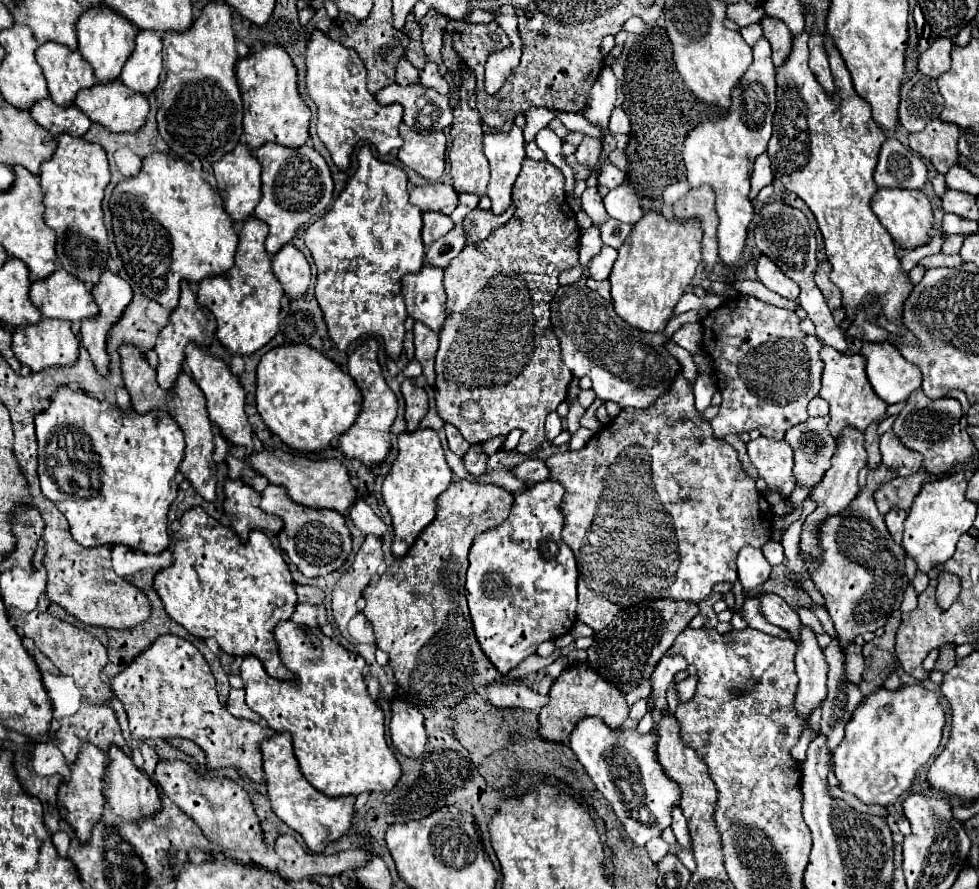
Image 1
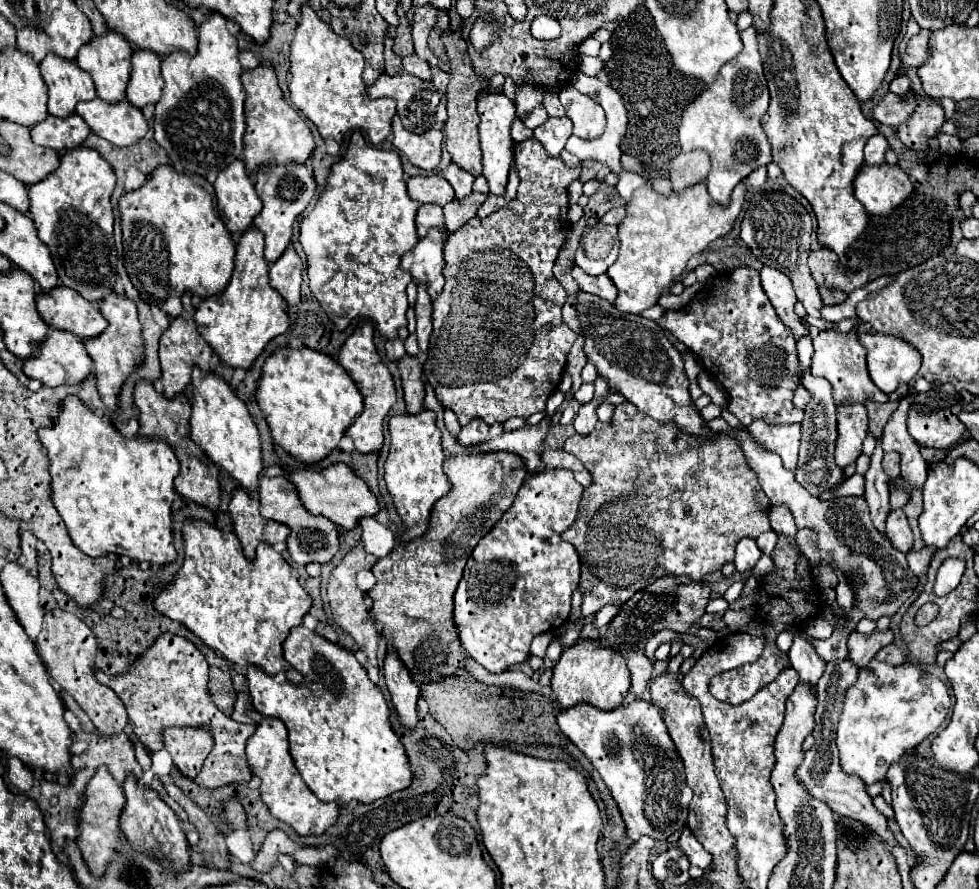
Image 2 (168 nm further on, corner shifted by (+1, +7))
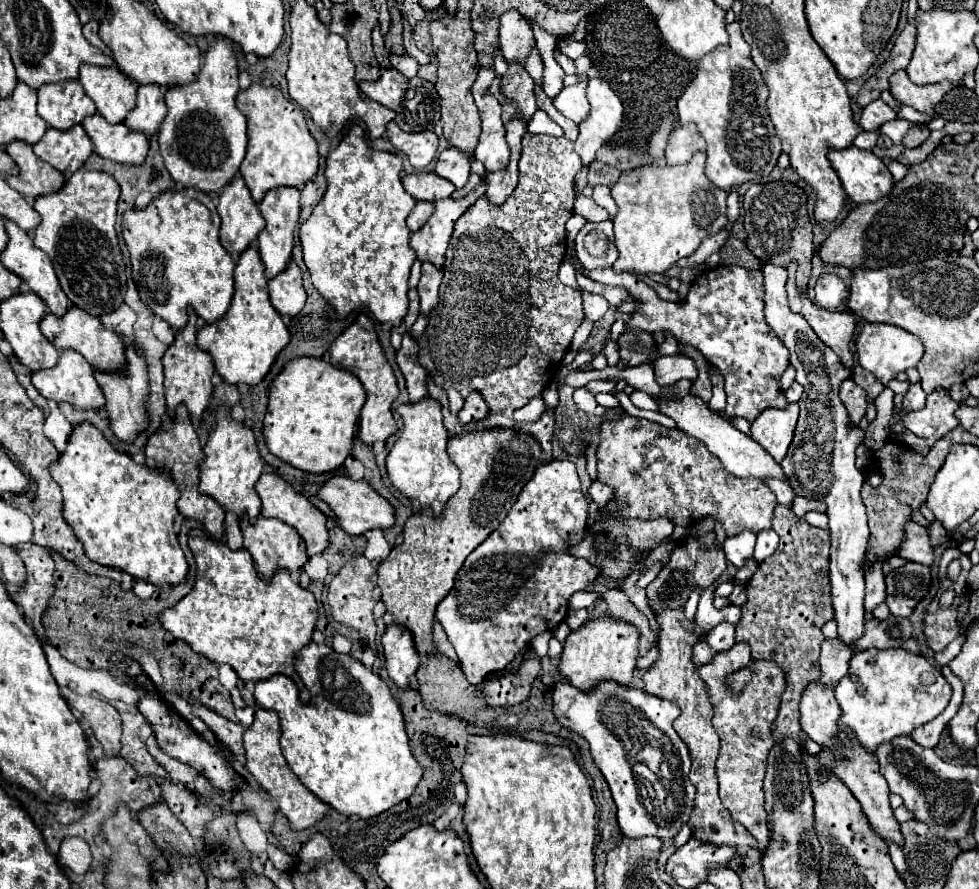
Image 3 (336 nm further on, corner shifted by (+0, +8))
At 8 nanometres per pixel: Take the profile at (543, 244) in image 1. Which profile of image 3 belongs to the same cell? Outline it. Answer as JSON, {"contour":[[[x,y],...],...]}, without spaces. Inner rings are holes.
{"contour":[[[526,134],[522,140],[522,158],[520,158],[520,180],[516,190],[510,194],[510,198],[506,198],[504,204],[500,206],[492,206],[488,202],[486,196],[478,198],[476,204],[472,204],[458,220],[456,220],[456,228],[454,234],[450,238],[450,246],[446,250],[446,264],[442,268],[444,278],[442,278],[442,286],[440,286],[440,300],[438,304],[432,308],[430,312],[430,322],[424,330],[424,334],[418,338],[420,344],[420,364],[428,370],[428,374],[432,376],[432,380],[442,386],[442,388],[456,388],[462,398],[468,398],[470,392],[478,390],[484,400],[488,402],[490,410],[518,410],[520,406],[524,406],[528,400],[532,400],[534,396],[538,396],[548,382],[552,382],[554,376],[558,376],[560,368],[562,368],[562,358],[570,348],[572,336],[576,332],[576,328],[582,324],[584,320],[584,308],[582,308],[582,298],[580,292],[564,286],[558,280],[558,268],[564,260],[566,254],[566,230],[564,224],[566,220],[572,216],[572,204],[576,198],[576,188],[574,188],[574,176],[580,172],[580,156],[574,152],[574,142],[570,142],[568,138],[552,138],[546,134]]]}

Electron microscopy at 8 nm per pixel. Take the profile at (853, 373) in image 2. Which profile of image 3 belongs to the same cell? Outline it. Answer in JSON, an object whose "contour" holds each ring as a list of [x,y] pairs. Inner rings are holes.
{"contour":[[[796,262],[788,264],[788,282],[786,282],[786,290],[788,290],[788,300],[790,300],[790,308],[798,314],[802,314],[808,324],[812,326],[812,330],[818,334],[818,338],[830,346],[840,360],[852,368],[852,352],[850,352],[850,340],[854,334],[854,326],[856,326],[856,318],[850,312],[830,312],[824,308],[818,308],[808,294],[800,294],[798,286],[796,286]]]}

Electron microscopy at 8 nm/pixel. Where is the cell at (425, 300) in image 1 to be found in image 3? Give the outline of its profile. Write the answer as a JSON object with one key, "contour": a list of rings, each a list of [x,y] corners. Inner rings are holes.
{"contour":[[[482,180],[470,194],[466,194],[460,200],[444,198],[440,202],[434,202],[434,214],[428,218],[428,222],[412,234],[410,244],[416,250],[418,260],[432,262],[434,266],[444,266],[444,252],[448,248],[454,222],[486,192],[486,180]]]}

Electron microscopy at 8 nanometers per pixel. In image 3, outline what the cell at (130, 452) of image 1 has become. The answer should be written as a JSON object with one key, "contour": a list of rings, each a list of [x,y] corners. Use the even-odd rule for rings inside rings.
{"contour":[[[80,424],[74,428],[66,452],[52,464],[52,478],[58,482],[64,496],[64,520],[84,544],[90,560],[128,572],[132,578],[154,586],[176,586],[186,580],[188,562],[174,532],[174,516],[178,514],[176,502],[180,492],[168,472],[150,470],[146,466],[140,468],[128,454],[116,452],[98,428],[92,424]]]}

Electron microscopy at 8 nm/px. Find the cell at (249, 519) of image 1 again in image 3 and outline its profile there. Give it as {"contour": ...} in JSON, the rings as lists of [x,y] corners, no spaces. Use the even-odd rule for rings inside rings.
{"contour":[[[260,516],[256,524],[250,524],[248,520],[240,522],[242,534],[244,534],[244,548],[252,554],[254,566],[260,574],[262,582],[270,582],[276,570],[288,570],[288,572],[300,572],[300,568],[308,562],[308,554],[304,550],[302,538],[296,534],[294,528],[286,526],[284,522],[278,522],[276,518],[264,518]]]}

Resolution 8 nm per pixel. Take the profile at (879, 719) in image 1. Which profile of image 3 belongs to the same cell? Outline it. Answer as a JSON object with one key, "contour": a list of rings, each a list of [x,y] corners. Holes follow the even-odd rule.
{"contour":[[[888,648],[856,652],[848,674],[838,682],[834,694],[842,708],[840,724],[850,726],[860,744],[874,752],[878,744],[896,736],[908,736],[914,728],[934,720],[948,706],[952,686],[924,656],[904,648]]]}

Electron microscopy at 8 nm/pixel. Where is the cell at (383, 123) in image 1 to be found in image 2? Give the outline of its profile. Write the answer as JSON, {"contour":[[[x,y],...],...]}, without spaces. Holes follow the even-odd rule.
{"contour":[[[307,3],[301,7],[301,15],[303,21],[291,43],[291,101],[315,123],[323,139],[331,137],[337,143],[343,143],[345,133],[363,129],[373,145],[383,143],[391,133],[391,119],[397,103],[393,99],[369,99],[361,77],[365,69],[363,55],[349,39],[335,35]]]}

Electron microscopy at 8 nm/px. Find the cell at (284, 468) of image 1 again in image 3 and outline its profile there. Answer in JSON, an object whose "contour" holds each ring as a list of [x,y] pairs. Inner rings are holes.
{"contour":[[[334,476],[330,478],[322,490],[318,492],[318,498],[324,500],[338,516],[338,526],[350,534],[350,536],[358,536],[358,534],[364,534],[368,530],[374,530],[374,528],[392,528],[394,526],[394,508],[392,504],[382,498],[366,480],[350,480],[348,476]]]}

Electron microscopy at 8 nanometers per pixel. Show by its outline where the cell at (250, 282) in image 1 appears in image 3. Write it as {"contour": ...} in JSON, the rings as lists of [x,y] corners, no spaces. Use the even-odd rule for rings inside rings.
{"contour":[[[248,248],[234,270],[234,298],[224,314],[214,324],[204,326],[198,332],[200,350],[212,356],[216,372],[226,384],[248,384],[256,386],[270,372],[278,352],[290,342],[290,332],[282,322],[282,316],[274,310],[266,290],[264,264],[254,248]]]}

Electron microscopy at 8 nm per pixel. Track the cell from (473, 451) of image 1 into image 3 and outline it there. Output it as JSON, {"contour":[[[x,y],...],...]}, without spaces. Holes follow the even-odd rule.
{"contour":[[[470,394],[464,400],[464,406],[458,412],[458,418],[462,424],[470,424],[470,422],[484,420],[486,414],[488,414],[488,404],[484,402],[484,398],[480,398],[480,394]]]}

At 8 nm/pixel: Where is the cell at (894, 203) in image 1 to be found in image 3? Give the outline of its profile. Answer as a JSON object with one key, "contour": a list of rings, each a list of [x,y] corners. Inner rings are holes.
{"contour":[[[848,146],[844,150],[828,150],[828,160],[842,178],[842,188],[856,202],[876,202],[894,186],[894,178],[886,164],[868,150]]]}

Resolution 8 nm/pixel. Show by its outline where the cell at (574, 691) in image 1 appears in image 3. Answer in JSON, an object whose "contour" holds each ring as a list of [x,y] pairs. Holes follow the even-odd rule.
{"contour":[[[608,616],[586,620],[584,626],[570,632],[570,636],[564,642],[560,676],[580,690],[592,690],[604,678],[616,680],[618,684],[630,684],[638,658],[638,642],[640,632],[636,626],[628,622],[612,620]]]}

